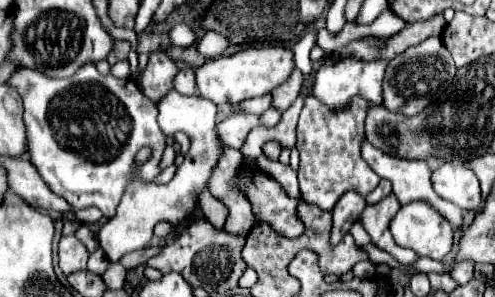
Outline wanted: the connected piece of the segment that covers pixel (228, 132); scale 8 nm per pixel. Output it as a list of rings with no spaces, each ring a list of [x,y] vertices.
[[[229,115],[225,121],[221,121],[221,125],[217,125],[219,137],[233,149],[241,151],[241,145],[245,143],[245,139],[253,127],[259,125],[259,115]]]

